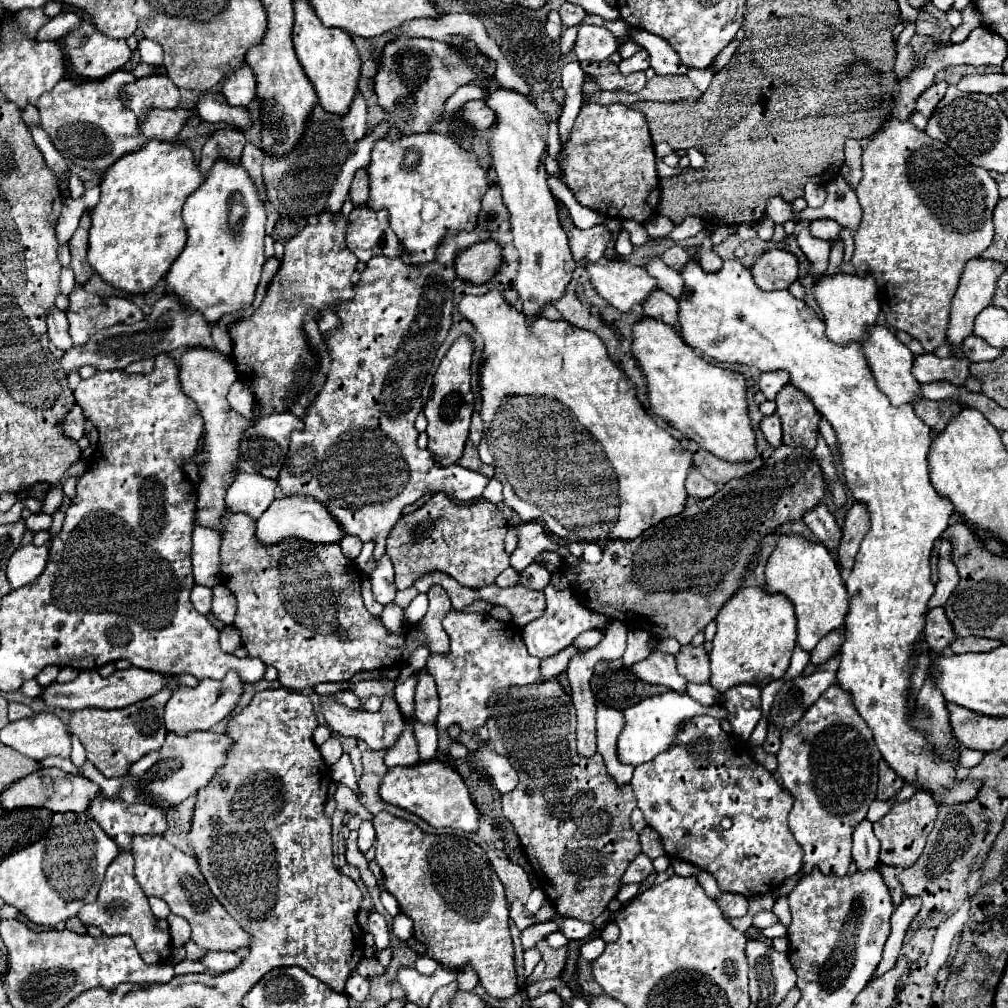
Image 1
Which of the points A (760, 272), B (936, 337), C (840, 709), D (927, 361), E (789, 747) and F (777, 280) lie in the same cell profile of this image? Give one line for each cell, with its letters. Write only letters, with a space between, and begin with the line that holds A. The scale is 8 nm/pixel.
A F
B
C E
D

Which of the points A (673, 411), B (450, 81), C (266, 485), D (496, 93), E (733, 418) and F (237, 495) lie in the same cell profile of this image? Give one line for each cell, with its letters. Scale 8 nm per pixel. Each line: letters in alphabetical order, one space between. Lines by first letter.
A E
B
C F
D

